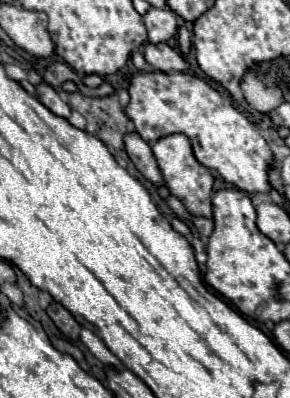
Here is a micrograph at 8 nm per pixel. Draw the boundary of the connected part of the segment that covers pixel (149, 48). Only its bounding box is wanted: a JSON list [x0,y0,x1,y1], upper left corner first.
[144,42,190,72]

